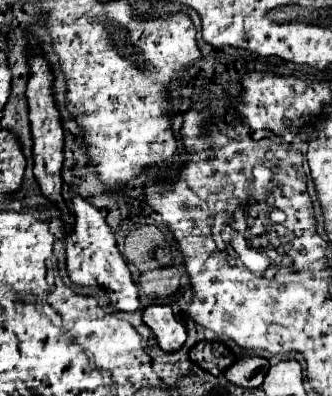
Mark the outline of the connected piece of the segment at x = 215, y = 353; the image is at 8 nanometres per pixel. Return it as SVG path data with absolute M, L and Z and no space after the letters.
M199 342L191 348L189 358L213 376L221 376L235 362L231 350L225 348L221 342Z

